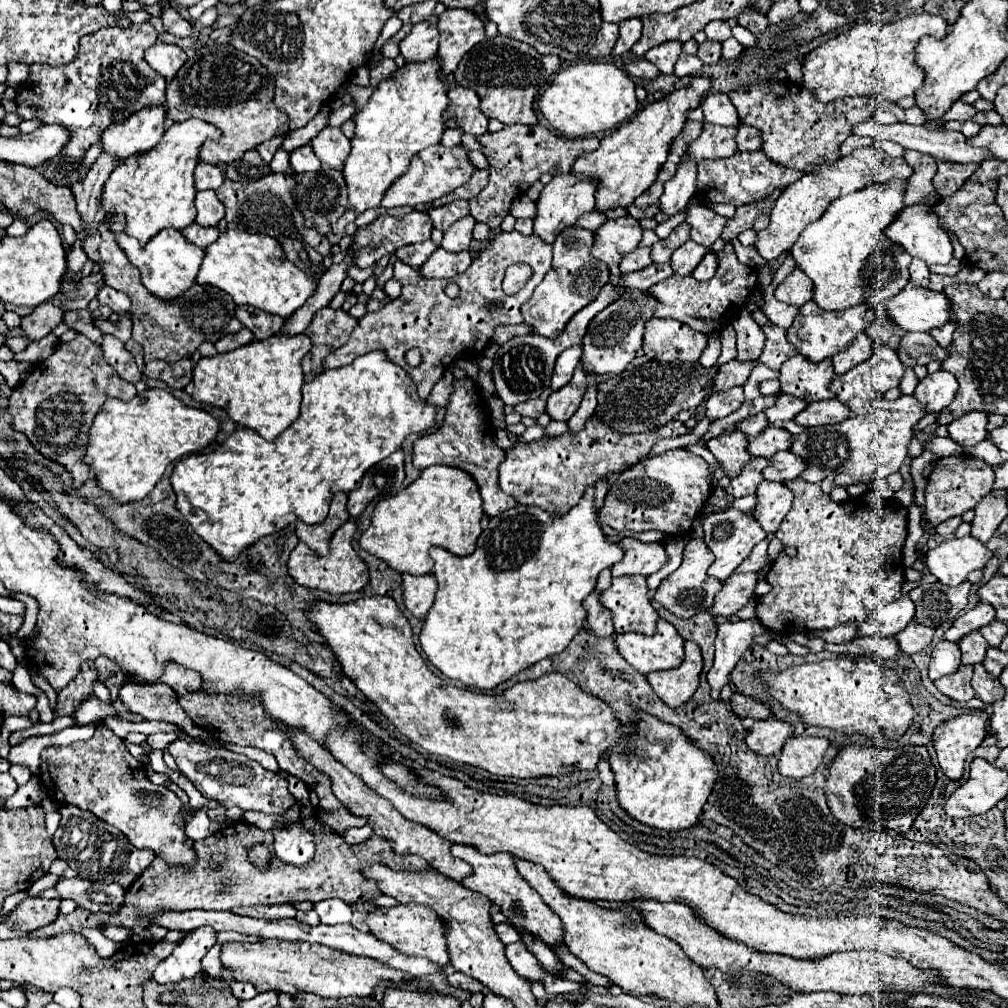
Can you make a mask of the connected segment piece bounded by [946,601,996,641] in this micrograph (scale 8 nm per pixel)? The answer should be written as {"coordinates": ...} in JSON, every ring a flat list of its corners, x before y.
{"coordinates":[[978,603,974,609,966,611,962,617,958,617,954,621,954,625,946,631,946,639,948,641,960,641,966,633,970,631,976,631,988,623,992,623,996,617,996,611,994,607,990,607,990,603]]}

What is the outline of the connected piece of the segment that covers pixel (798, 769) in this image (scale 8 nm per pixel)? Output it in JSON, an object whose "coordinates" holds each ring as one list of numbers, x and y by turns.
{"coordinates":[[812,735,790,737,780,753,778,769,786,777,802,779,814,773,814,769,824,759,828,747,830,747,830,741,826,737,812,737]]}

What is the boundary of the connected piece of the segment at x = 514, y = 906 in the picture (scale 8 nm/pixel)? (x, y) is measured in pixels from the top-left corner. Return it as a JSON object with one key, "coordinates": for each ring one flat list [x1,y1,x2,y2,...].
{"coordinates":[[454,843,452,845,452,855,458,857,458,859,468,861,472,865,472,875,462,879,462,885,466,889,472,889,472,891,478,891,478,893,486,895,492,903,496,903,502,909,502,913,508,915,510,923,518,931,530,931,530,933,538,935,542,941,546,941,548,945,554,945,554,943,562,941,562,923,560,923,558,915,554,915,554,911,550,911,550,907,540,897,540,893,536,893,526,883,526,879,514,869,512,857,508,853,484,855,476,847]]}

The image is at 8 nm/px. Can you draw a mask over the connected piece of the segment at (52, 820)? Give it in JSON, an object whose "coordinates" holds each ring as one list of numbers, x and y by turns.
{"coordinates":[[58,811,48,812,45,817,45,825,49,837,52,838,60,825,61,815]]}

